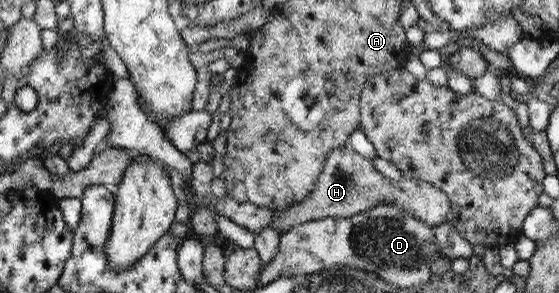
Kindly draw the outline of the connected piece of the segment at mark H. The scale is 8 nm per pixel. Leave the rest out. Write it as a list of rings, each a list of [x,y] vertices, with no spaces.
[[[344,146],[331,150],[328,154],[323,172],[318,177],[312,193],[304,201],[280,211],[278,216],[274,216],[274,220],[270,222],[268,228],[274,228],[283,234],[306,221],[326,217],[350,218],[354,214],[360,214],[376,204],[384,204],[384,202],[396,204],[398,208],[412,214],[414,218],[420,218],[430,227],[441,226],[451,209],[448,195],[433,184],[410,177],[403,177],[398,181],[386,178],[384,174],[374,168],[374,162],[364,158],[354,149]]]

